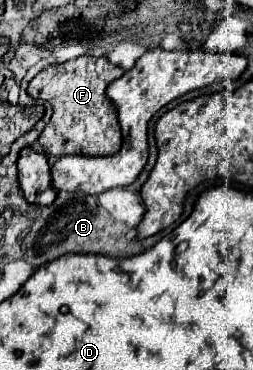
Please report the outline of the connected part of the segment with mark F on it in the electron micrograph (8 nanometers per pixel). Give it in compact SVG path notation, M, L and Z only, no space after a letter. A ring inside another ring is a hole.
M83 55L63 65L51 65L31 79L27 93L49 101L53 107L53 117L39 137L45 155L113 155L121 149L123 135L117 121L117 111L107 99L105 89L123 73L125 71L113 65L107 57Z

